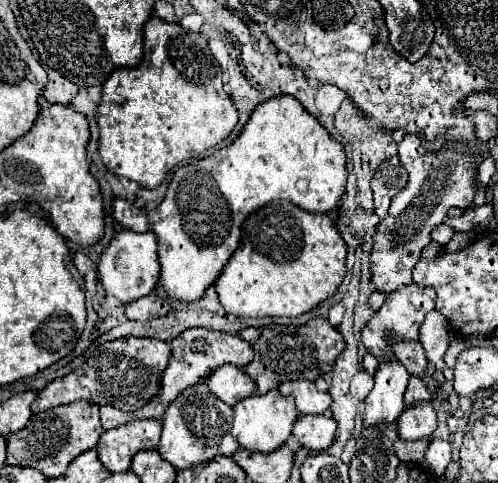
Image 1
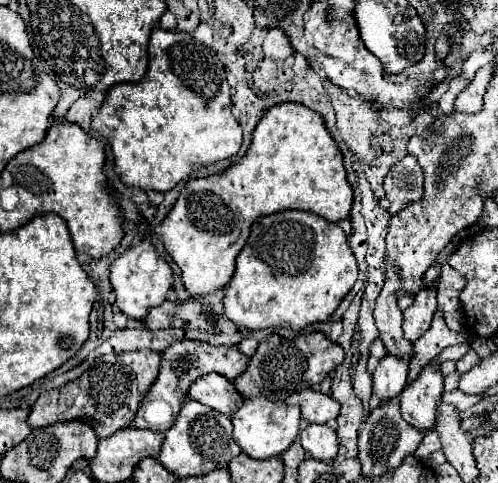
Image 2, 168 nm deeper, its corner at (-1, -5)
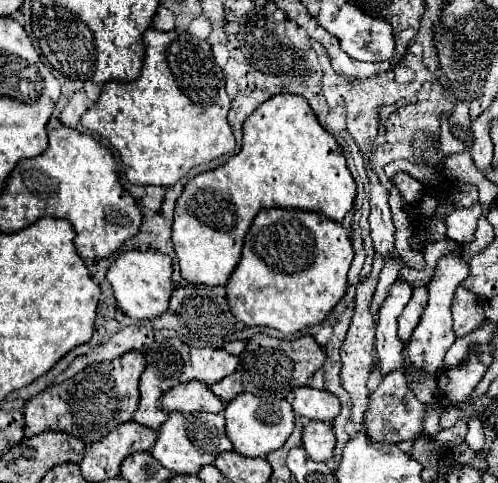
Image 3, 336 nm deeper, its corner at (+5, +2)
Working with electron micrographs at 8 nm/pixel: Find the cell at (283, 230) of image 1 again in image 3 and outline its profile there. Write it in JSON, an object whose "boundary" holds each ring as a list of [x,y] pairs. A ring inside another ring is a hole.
{"boundary":[[[290,208],[262,210],[254,218],[246,234],[242,260],[238,262],[234,274],[226,284],[230,312],[234,312],[234,316],[242,320],[246,326],[266,326],[282,334],[294,334],[302,328],[320,324],[346,294],[348,288],[346,274],[350,270],[352,258],[354,258],[352,242],[348,238],[348,230],[342,224],[316,212]]]}

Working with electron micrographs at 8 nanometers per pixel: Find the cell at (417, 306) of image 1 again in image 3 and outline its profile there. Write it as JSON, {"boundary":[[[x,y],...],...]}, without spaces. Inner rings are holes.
{"boundary":[[[424,286],[414,288],[410,302],[406,304],[404,312],[398,316],[398,338],[402,340],[404,346],[410,342],[410,336],[412,336],[414,328],[418,326],[426,304],[428,304],[428,288],[424,288]]]}

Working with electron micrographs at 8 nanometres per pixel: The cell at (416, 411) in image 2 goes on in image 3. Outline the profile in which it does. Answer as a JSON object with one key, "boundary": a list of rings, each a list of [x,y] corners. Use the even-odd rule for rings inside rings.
{"boundary":[[[452,252],[452,254],[438,260],[436,270],[434,270],[434,278],[432,278],[432,282],[428,286],[428,290],[430,290],[428,306],[426,306],[422,318],[420,318],[418,328],[414,330],[414,334],[412,334],[412,338],[410,338],[408,346],[406,346],[410,368],[424,368],[424,370],[428,370],[430,376],[436,376],[442,370],[444,354],[456,340],[454,330],[452,330],[452,316],[450,316],[452,298],[454,298],[456,288],[462,284],[462,280],[466,280],[468,272],[470,272],[468,264],[462,260],[460,252]]]}

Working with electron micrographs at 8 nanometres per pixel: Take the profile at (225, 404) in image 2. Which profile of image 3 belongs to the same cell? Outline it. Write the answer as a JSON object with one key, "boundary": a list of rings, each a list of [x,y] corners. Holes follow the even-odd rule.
{"boundary":[[[188,382],[188,384],[178,384],[170,388],[162,400],[162,410],[164,412],[222,412],[224,404],[218,396],[210,392],[210,388],[202,382]]]}

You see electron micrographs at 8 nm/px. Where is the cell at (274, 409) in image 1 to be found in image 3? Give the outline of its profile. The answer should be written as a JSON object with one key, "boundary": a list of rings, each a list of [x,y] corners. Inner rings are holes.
{"boundary":[[[252,394],[236,396],[224,410],[226,436],[234,446],[234,452],[250,458],[264,458],[268,452],[278,450],[294,430],[294,410],[284,398],[258,398]]]}

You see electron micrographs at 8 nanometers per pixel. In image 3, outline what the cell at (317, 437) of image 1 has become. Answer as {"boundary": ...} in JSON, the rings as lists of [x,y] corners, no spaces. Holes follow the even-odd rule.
{"boundary":[[[310,422],[302,432],[302,444],[314,462],[328,462],[334,454],[336,436],[326,422]]]}

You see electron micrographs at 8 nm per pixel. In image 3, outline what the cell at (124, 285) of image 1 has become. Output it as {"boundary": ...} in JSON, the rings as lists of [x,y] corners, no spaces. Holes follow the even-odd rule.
{"boundary":[[[130,250],[124,252],[108,270],[108,282],[112,284],[118,308],[134,320],[152,320],[166,312],[170,296],[174,292],[172,284],[172,260],[166,254],[154,250]]]}

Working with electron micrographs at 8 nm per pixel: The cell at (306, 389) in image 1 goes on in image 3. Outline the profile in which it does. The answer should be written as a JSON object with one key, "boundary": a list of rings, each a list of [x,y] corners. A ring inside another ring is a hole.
{"boundary":[[[310,386],[294,388],[288,396],[288,402],[292,404],[294,412],[308,420],[334,420],[340,412],[340,400],[326,392],[326,390],[314,390]]]}

